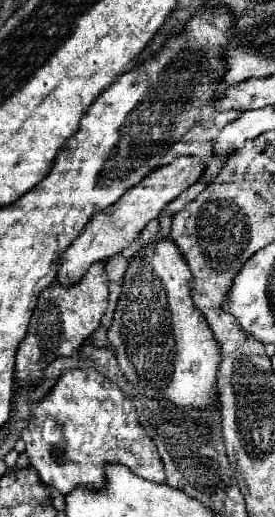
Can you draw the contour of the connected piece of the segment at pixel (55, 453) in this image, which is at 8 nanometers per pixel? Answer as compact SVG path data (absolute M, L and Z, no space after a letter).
M66 369L50 389L50 393L36 403L30 403L30 417L26 427L22 429L22 439L28 445L26 455L30 457L30 465L38 471L40 479L46 485L56 487L62 495L70 493L78 485L88 487L102 487L104 463L122 463L138 477L160 481L164 483L164 467L160 461L160 455L156 451L154 441L146 435L146 431L140 427L136 411L130 403L130 399L104 375L100 375L96 369Z

